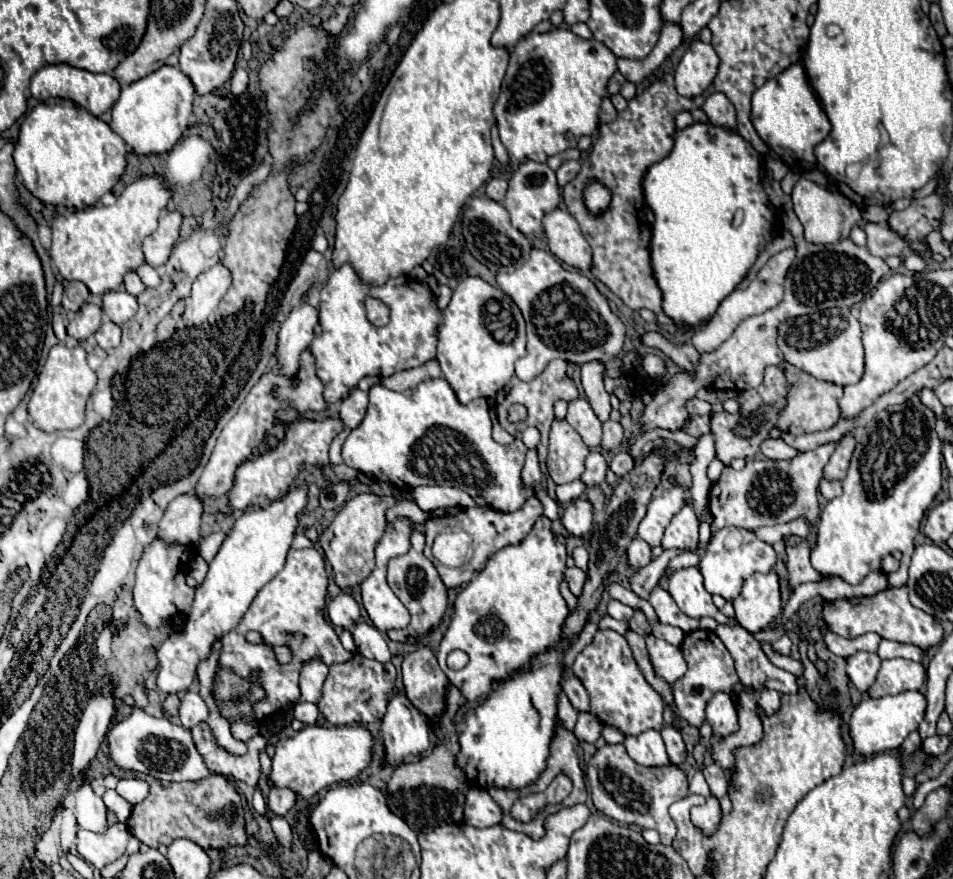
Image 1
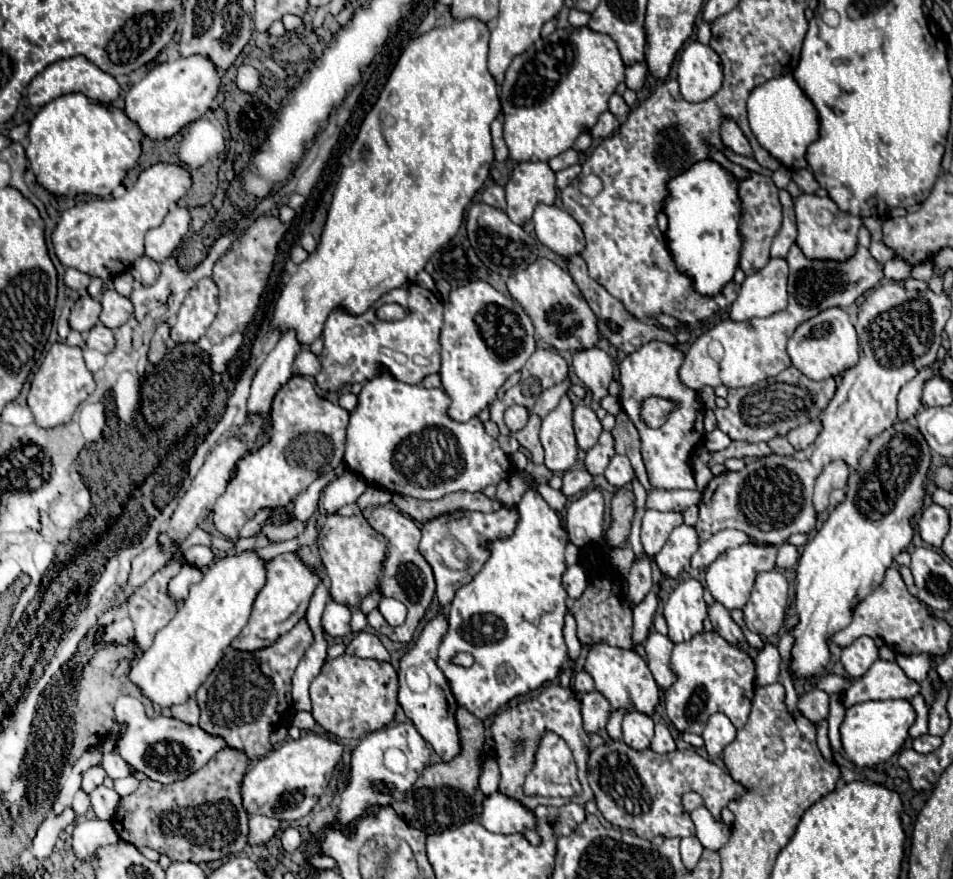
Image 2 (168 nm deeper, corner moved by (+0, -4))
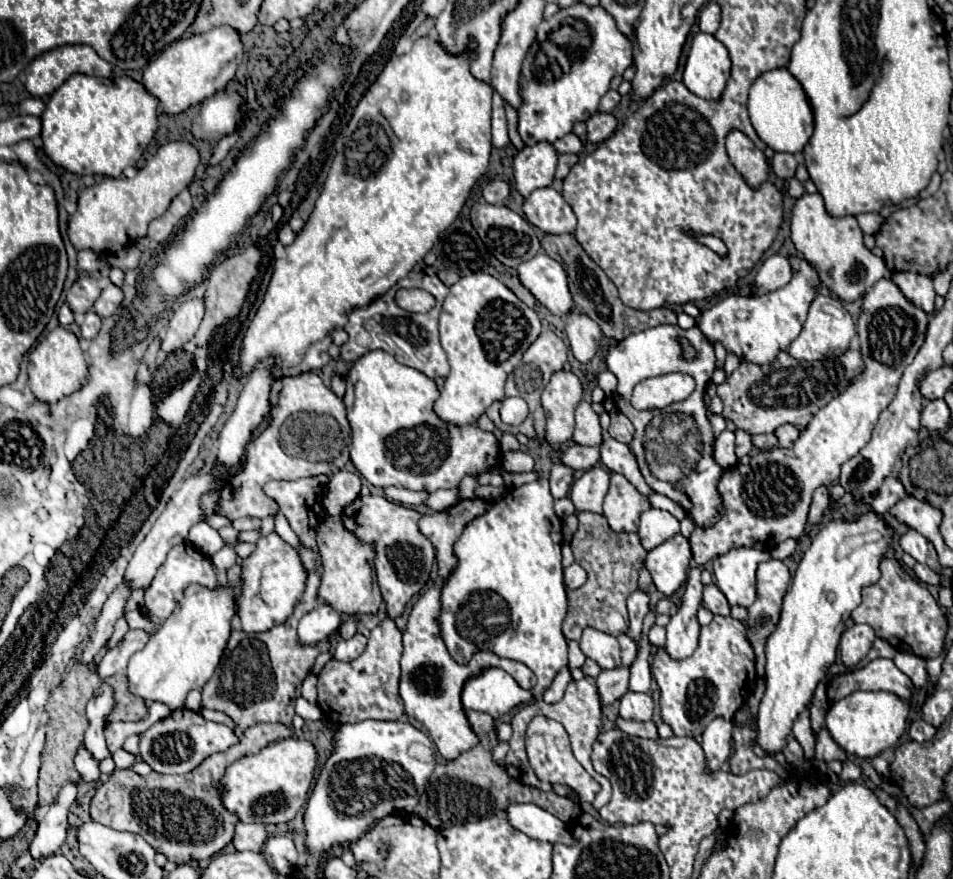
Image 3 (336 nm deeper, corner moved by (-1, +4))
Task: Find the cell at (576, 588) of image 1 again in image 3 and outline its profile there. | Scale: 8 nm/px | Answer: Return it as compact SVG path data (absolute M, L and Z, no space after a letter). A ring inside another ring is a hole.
M573 562L569 568L565 568L565 586L567 588L579 588L579 586L583 586L587 582L587 572L577 564L577 562Z

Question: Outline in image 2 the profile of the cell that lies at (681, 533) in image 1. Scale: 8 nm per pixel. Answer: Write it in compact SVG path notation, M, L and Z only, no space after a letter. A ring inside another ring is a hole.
M680 524L674 528L664 544L664 548L654 556L656 564L660 566L660 572L666 576L680 576L684 568L688 568L692 554L698 550L698 534L692 526Z

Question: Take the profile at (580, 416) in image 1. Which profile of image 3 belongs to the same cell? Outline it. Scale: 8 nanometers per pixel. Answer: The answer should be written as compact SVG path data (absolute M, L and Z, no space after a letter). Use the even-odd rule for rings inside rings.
M581 402L575 408L575 432L573 432L573 442L581 446L597 446L601 444L601 426L599 426L599 416L593 412L589 402Z

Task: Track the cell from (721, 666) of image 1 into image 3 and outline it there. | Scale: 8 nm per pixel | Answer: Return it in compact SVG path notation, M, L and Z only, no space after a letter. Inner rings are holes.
M713 616L711 624L701 628L699 646L687 660L671 660L663 648L653 658L651 672L659 684L659 706L661 720L671 726L673 736L701 736L707 724L715 718L733 720L735 712L743 706L743 702L751 696L755 686L755 654L751 652L751 644L745 638L745 626L731 616Z

